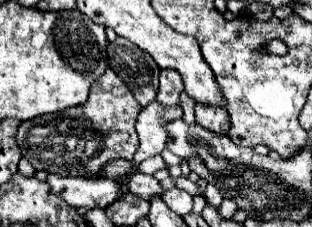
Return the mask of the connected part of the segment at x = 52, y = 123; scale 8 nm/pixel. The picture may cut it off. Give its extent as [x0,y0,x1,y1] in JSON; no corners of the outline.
[16,70,142,178]

